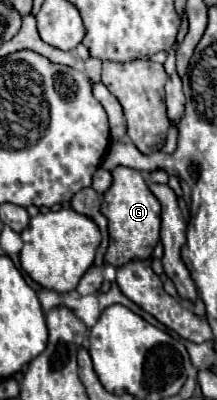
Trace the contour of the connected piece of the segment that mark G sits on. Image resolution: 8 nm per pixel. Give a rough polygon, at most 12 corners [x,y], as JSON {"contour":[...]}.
{"contour":[[117,167],[101,195],[121,267],[159,241],[161,205],[135,169]]}

